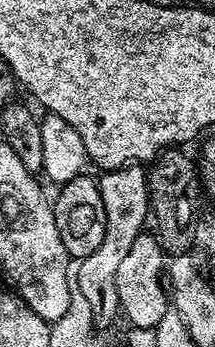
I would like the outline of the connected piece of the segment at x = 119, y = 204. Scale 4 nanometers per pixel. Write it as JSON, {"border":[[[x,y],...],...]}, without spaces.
{"border":[[[140,164],[121,166],[118,170],[101,173],[98,178],[102,208],[106,212],[106,232],[102,236],[102,244],[90,252],[90,256],[79,259],[74,276],[78,280],[78,288],[82,288],[82,296],[90,304],[90,312],[98,324],[112,322],[121,313],[120,281],[118,280],[118,264],[126,257],[126,252],[134,248],[134,240],[142,237],[140,230],[144,226],[144,217],[150,214],[148,204],[148,175]]]}

